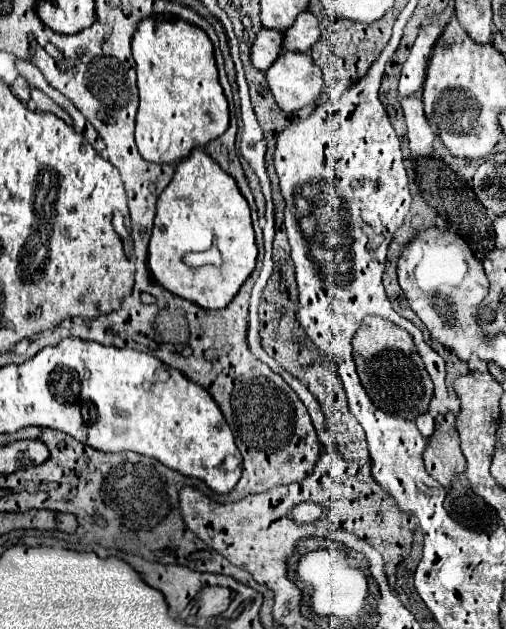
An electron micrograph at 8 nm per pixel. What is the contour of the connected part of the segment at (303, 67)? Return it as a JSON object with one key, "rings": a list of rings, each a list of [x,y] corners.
{"rings":[[[281,51],[265,79],[275,103],[287,113],[313,103],[323,89],[323,73],[307,53]]]}

